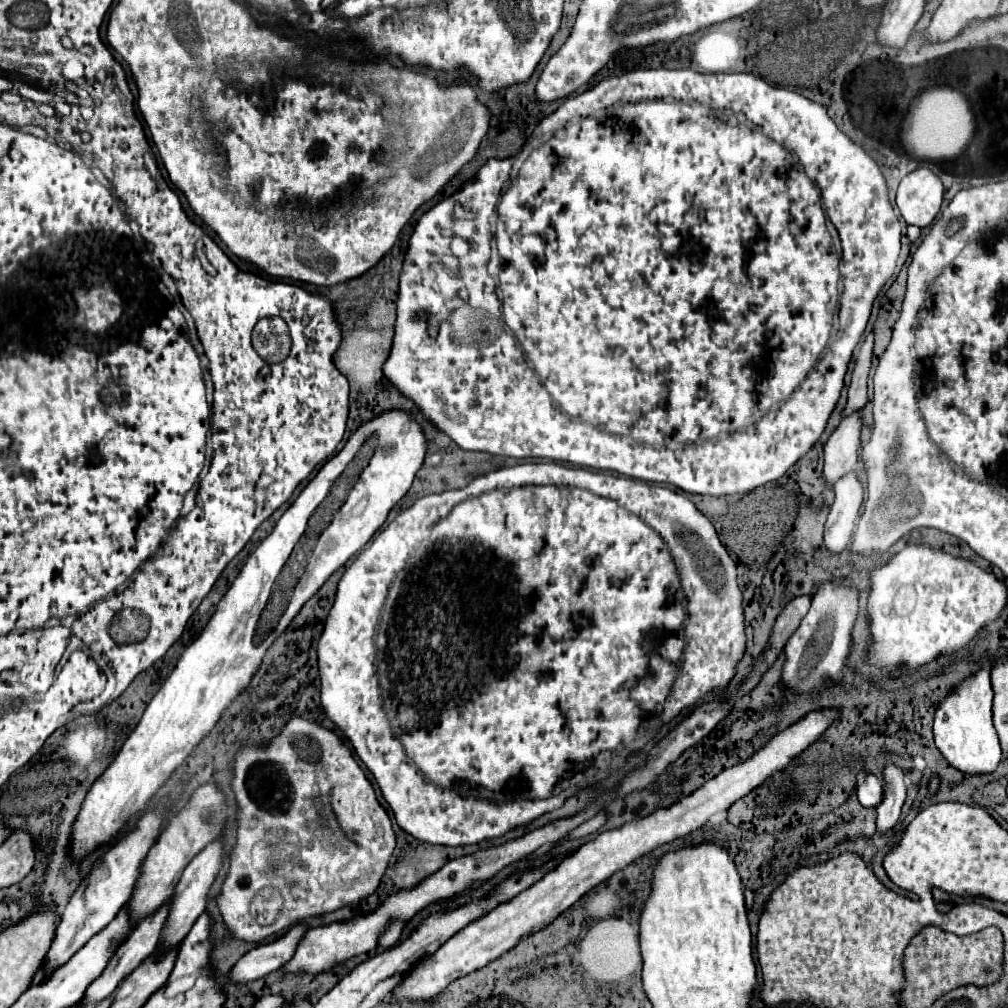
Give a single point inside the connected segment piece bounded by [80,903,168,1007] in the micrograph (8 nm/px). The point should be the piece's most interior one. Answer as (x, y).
(141, 943)

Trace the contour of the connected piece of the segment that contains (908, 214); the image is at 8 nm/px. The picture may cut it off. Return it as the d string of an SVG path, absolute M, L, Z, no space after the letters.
M926 167L908 173L896 193L896 205L908 225L926 227L940 211L944 197L942 181Z

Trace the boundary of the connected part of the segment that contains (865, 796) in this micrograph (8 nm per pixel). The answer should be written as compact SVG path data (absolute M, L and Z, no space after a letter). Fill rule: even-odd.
M866 775L864 783L858 785L856 789L858 793L858 801L868 807L868 809L874 809L876 805L882 803L882 797L884 797L884 787L882 787L882 781L874 775Z

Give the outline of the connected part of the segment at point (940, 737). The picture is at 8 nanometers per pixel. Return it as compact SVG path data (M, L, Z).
M988 667L966 679L940 703L934 715L934 739L948 765L956 771L962 771L970 777L996 771L1002 761L1002 751L996 729L992 725L992 685Z

